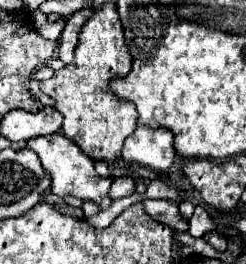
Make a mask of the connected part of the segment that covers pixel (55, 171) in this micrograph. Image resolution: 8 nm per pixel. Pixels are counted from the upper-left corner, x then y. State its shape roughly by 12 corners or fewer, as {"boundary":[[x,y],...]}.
{"boundary":[[62,134],[28,140],[52,194],[110,206],[114,178]]}

